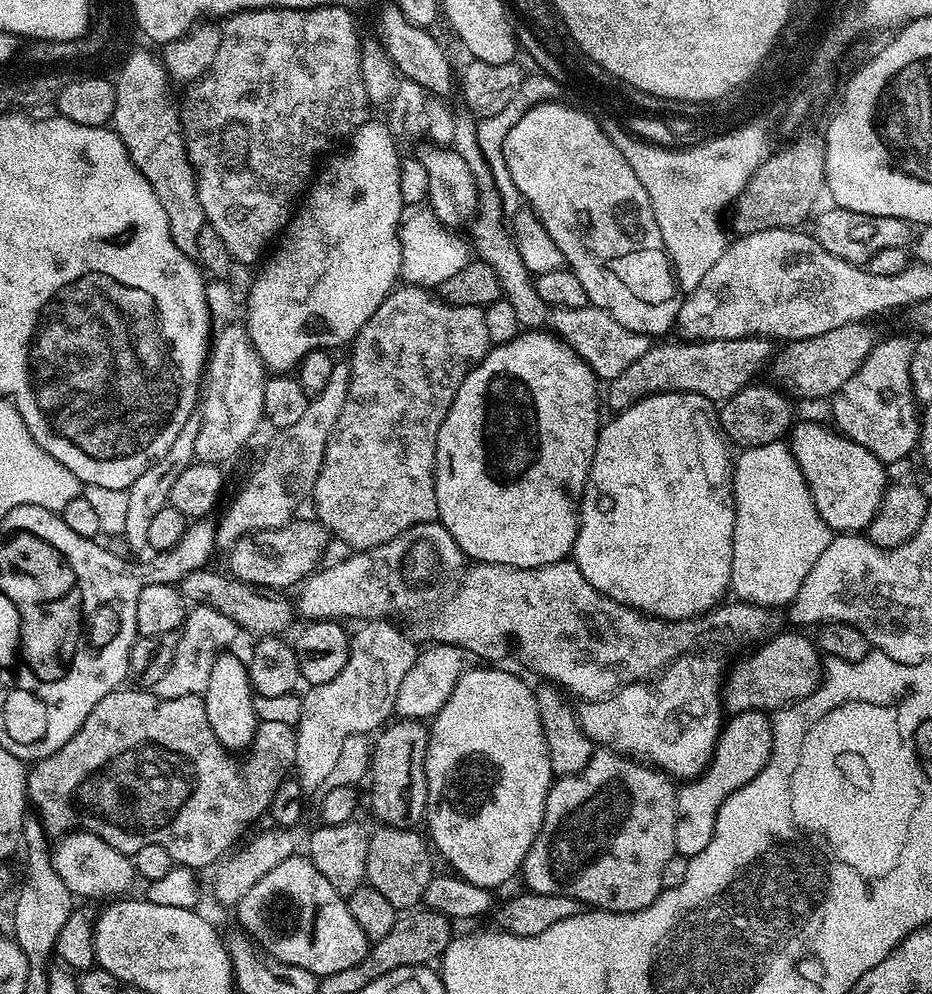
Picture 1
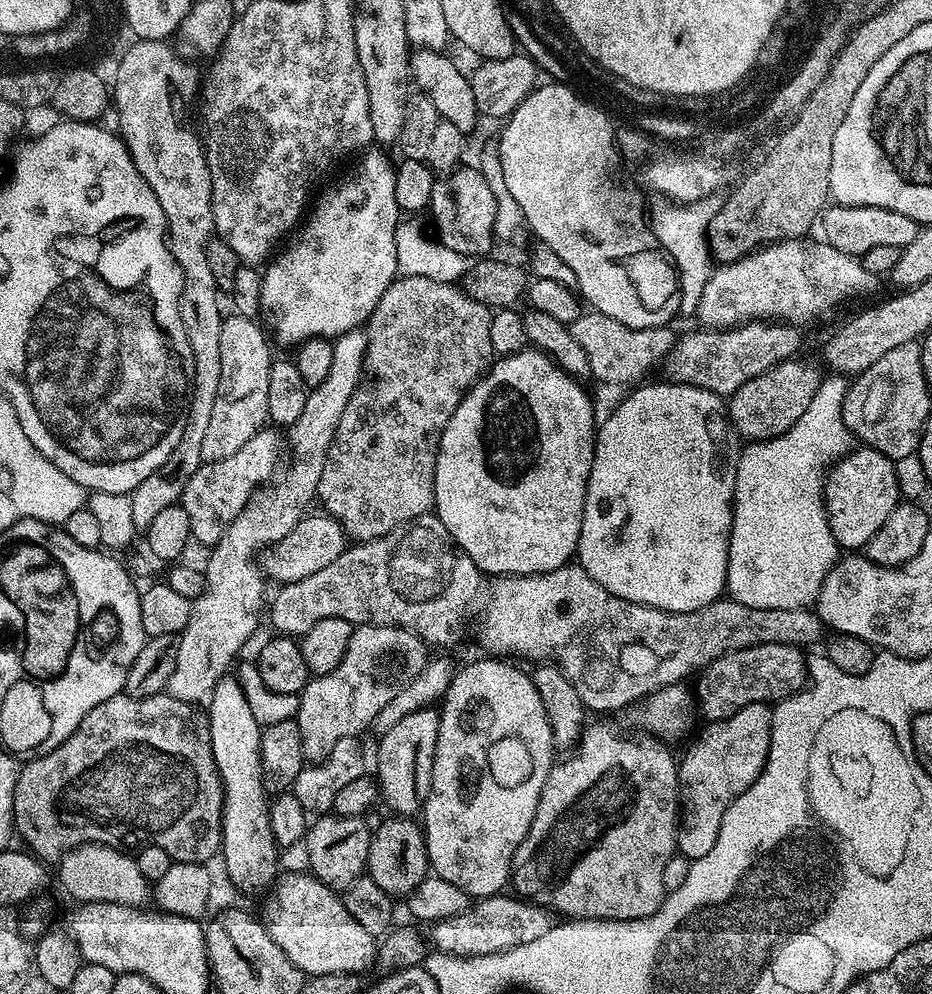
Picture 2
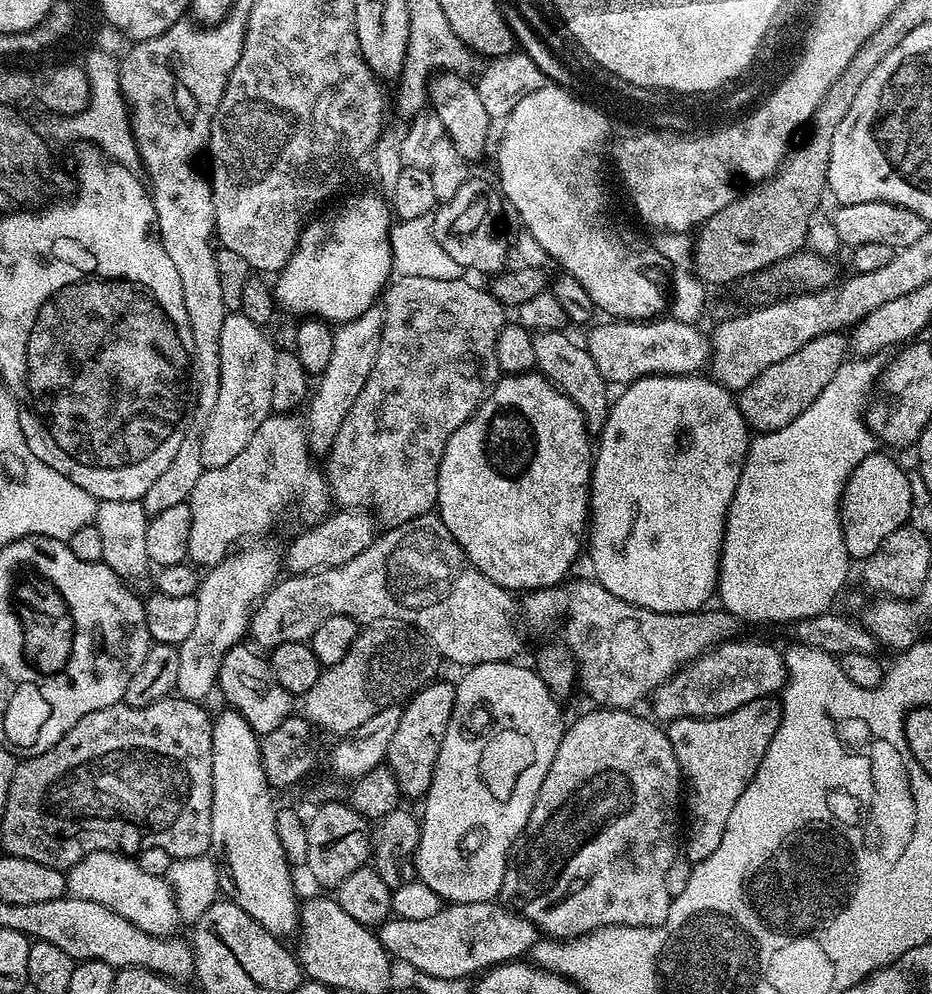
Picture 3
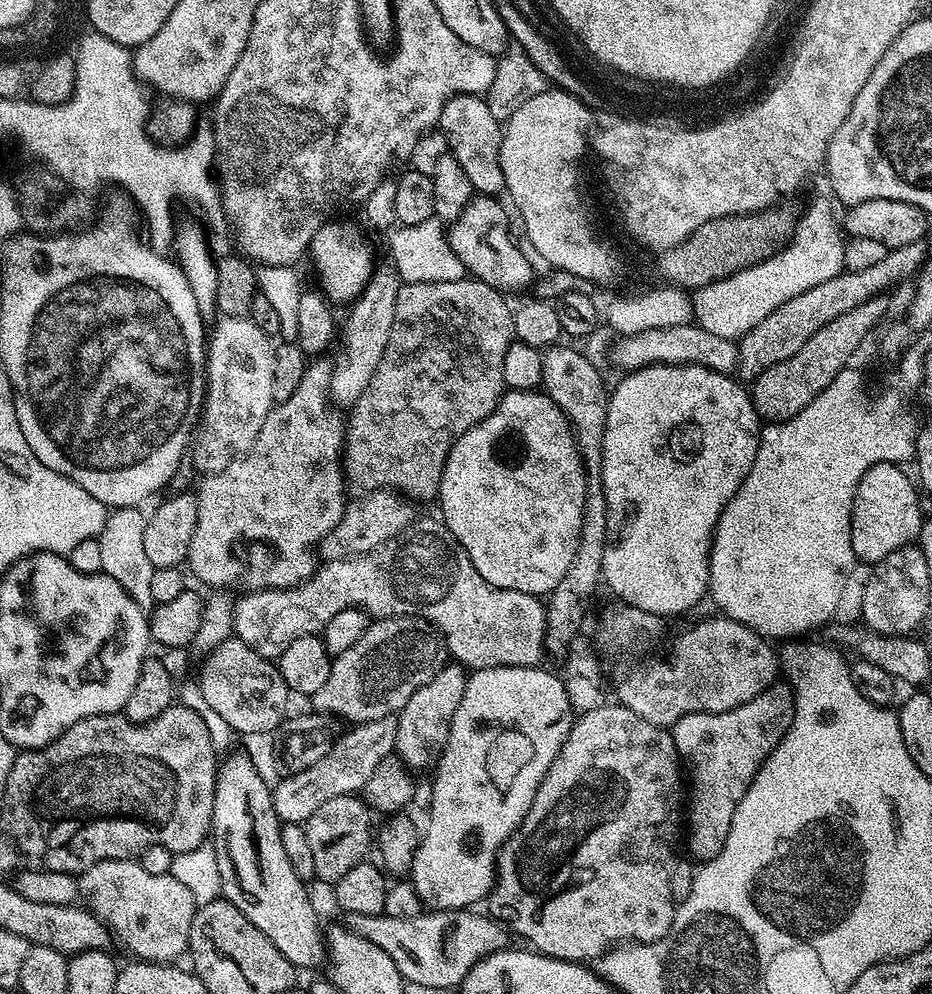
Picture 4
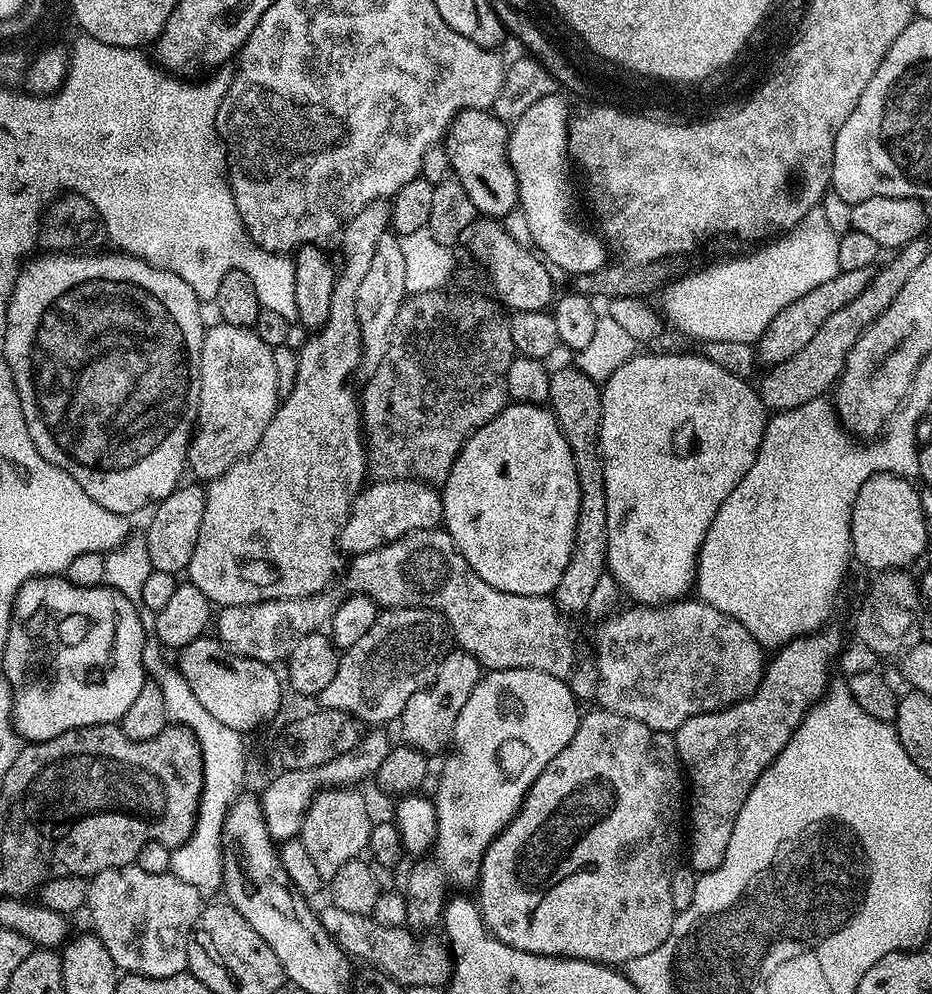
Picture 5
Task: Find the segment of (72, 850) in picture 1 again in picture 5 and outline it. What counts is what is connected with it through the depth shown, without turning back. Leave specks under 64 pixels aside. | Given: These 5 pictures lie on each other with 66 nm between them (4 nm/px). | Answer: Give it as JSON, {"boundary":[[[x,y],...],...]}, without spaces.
{"boundary":[[[127,864],[124,868],[102,870],[91,877],[86,912],[92,915],[95,936],[110,950],[121,973],[150,978],[168,978],[188,967],[188,937],[202,907],[202,894],[190,882],[182,882],[168,872],[146,874],[146,870]]]}

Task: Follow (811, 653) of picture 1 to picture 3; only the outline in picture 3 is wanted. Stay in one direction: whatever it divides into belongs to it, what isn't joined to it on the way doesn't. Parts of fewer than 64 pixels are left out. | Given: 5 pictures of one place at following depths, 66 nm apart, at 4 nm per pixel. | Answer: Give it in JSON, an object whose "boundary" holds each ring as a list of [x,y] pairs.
{"boundary":[[[733,638],[723,644],[716,645],[710,651],[704,652],[696,660],[691,660],[675,672],[664,684],[659,684],[650,697],[652,703],[651,715],[660,722],[680,720],[684,716],[711,718],[725,716],[738,706],[746,706],[746,702],[754,702],[754,698],[776,696],[788,683],[788,668],[784,665],[784,653],[772,644],[755,644],[752,640]]]}

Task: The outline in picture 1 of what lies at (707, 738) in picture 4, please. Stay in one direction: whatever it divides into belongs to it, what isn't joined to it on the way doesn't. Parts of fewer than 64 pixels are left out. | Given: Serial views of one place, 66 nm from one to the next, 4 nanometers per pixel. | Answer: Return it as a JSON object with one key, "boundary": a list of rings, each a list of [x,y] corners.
{"boundary":[[[737,712],[732,721],[720,729],[720,736],[712,751],[704,773],[694,780],[681,783],[676,789],[676,825],[674,846],[677,856],[694,857],[706,850],[710,838],[714,838],[714,826],[718,822],[718,810],[722,802],[734,794],[746,782],[760,773],[772,753],[772,722],[764,712]]]}

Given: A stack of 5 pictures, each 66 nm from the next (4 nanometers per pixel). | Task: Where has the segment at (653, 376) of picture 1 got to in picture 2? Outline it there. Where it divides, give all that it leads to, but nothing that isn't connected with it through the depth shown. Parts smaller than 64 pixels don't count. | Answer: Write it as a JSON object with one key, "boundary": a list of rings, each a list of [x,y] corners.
{"boundary":[[[751,320],[736,328],[699,331],[688,332],[677,339],[668,352],[662,371],[673,384],[693,384],[722,398],[732,396],[734,390],[750,382],[750,378],[758,378],[758,374],[770,371],[784,360],[793,359],[800,348],[801,329],[795,324]]]}

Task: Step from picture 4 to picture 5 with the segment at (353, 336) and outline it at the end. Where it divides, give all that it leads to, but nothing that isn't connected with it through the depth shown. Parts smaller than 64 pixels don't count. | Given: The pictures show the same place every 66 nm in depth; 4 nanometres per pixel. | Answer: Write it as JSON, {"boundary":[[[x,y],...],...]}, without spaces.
{"boundary":[[[391,231],[384,232],[378,238],[378,246],[374,246],[374,258],[370,262],[367,272],[358,286],[358,326],[362,334],[362,368],[371,374],[378,370],[382,358],[386,358],[386,350],[390,350],[390,338],[394,330],[394,322],[398,318],[398,310],[409,295],[406,290],[406,262],[402,255],[400,236]]]}

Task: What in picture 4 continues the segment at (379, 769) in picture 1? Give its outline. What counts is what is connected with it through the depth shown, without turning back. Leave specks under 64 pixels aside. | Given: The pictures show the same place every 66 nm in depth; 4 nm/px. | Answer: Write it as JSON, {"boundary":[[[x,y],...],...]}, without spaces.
{"boundary":[[[448,662],[437,670],[426,686],[418,686],[418,690],[410,694],[410,702],[406,702],[396,716],[395,755],[405,768],[431,769],[434,761],[444,753],[450,738],[450,722],[454,722],[454,710],[458,710],[458,702],[462,702],[462,690],[466,690],[467,681],[465,669],[455,662]]]}

